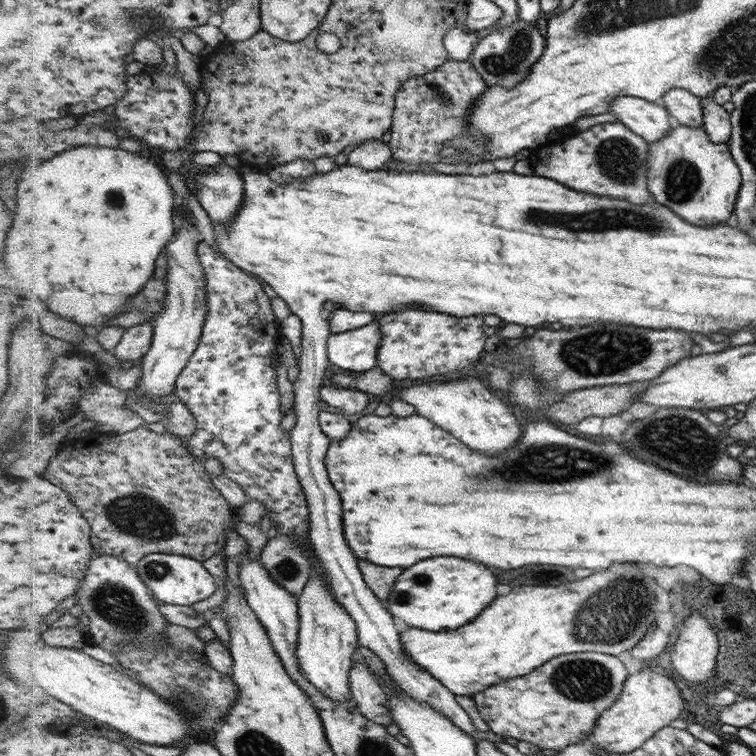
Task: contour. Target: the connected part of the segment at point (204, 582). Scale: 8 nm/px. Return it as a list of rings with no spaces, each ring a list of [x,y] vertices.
[[[154,553],[143,558],[136,566],[155,598],[162,603],[192,606],[218,592],[216,576],[200,559],[192,558],[192,555]]]

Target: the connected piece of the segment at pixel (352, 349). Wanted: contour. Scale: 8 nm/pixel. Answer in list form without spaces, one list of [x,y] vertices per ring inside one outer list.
[[[377,320],[357,330],[331,334],[327,340],[327,358],[347,372],[362,373],[377,367],[376,351],[380,345]]]

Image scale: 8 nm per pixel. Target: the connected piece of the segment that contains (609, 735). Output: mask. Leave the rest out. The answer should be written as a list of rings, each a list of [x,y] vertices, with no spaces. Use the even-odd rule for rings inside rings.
[[[650,668],[642,672],[631,670],[627,677],[624,694],[616,699],[614,705],[600,715],[595,729],[588,736],[588,746],[598,745],[608,753],[626,754],[639,749],[646,741],[650,741],[660,730],[674,722],[687,704],[682,699],[680,688],[666,674],[658,674]]]

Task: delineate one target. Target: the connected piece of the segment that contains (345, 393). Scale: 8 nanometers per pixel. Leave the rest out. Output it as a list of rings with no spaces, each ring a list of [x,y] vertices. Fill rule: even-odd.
[[[328,382],[320,390],[320,396],[326,404],[342,410],[345,417],[366,410],[370,404],[370,398],[366,393],[332,385]]]

